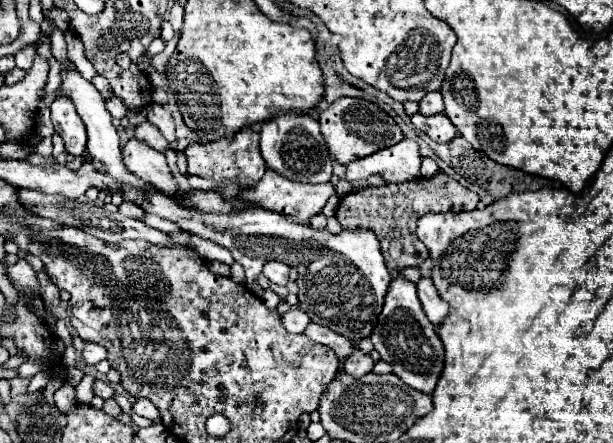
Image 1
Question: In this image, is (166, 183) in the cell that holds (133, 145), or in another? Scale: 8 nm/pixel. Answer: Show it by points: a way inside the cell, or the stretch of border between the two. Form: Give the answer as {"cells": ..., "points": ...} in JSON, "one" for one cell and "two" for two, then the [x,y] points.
{"cells":"one","points":[[163,180]]}

